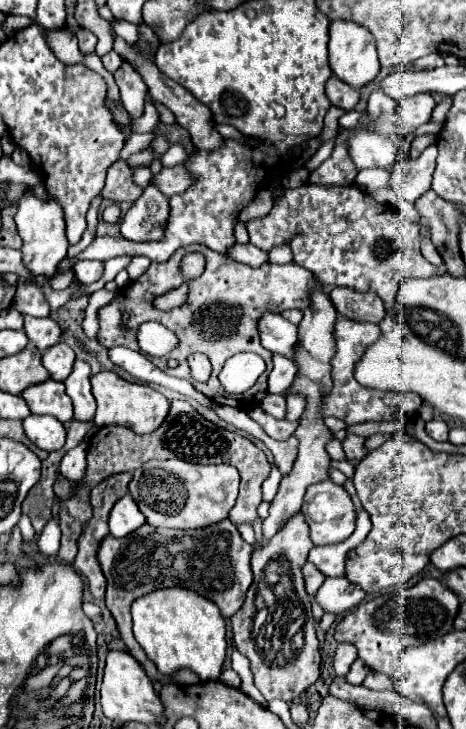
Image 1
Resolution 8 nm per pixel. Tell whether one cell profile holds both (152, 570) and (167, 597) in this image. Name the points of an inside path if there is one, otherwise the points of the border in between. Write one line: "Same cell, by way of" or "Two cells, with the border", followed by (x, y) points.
Two cells, with the border (131, 614), (131, 605), (136, 598), (162, 588), (182, 587), (207, 597)

